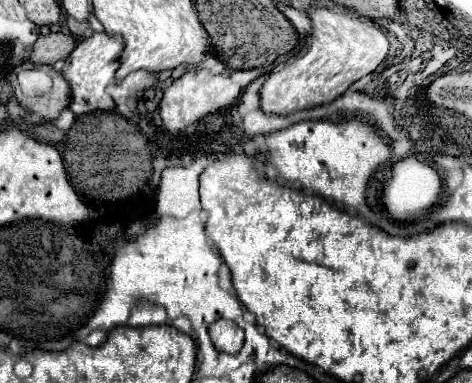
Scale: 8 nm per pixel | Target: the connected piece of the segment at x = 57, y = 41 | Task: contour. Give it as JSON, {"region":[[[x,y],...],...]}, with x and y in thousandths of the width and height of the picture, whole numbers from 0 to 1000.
{"region":[[[110,81],[81,97],[81,107],[68,123],[64,159],[76,170],[114,170],[127,154],[140,154],[153,138],[153,128],[161,128],[161,107],[153,91]]]}

